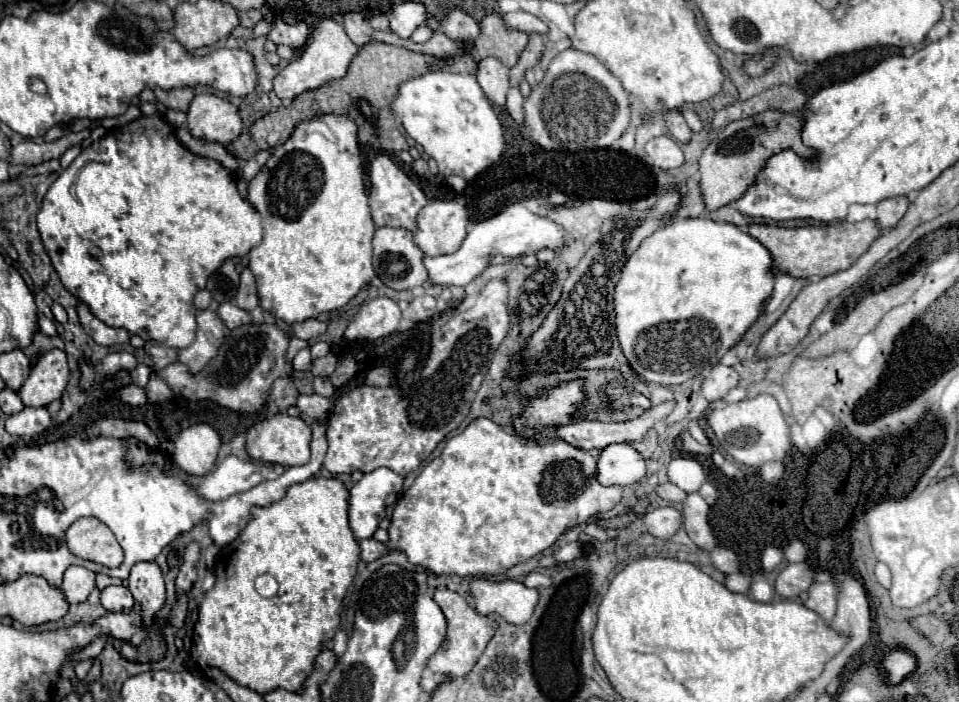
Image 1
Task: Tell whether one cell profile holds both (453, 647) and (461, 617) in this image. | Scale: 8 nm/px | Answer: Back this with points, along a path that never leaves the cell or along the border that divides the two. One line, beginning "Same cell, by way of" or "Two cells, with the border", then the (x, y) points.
Same cell, by way of (452, 629)

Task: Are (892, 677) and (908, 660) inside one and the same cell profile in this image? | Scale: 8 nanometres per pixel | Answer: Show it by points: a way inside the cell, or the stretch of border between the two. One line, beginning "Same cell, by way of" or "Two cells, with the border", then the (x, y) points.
Same cell, by way of (898, 669)

